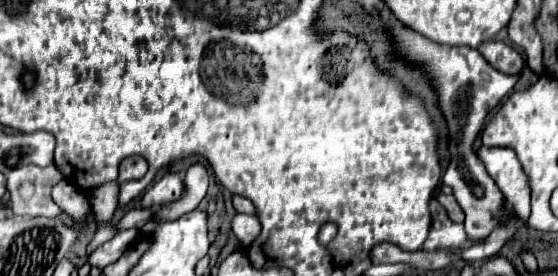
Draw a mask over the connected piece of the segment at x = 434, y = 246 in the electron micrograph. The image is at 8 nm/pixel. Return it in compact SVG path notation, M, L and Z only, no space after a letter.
M435 198L431 200L429 208L431 208L433 222L431 222L429 238L425 242L425 250L429 250L429 252L435 252L435 250L463 252L469 246L473 246L477 242L483 242L483 240L469 240L463 224L451 222L451 218L447 216L447 210L443 210L443 206Z

